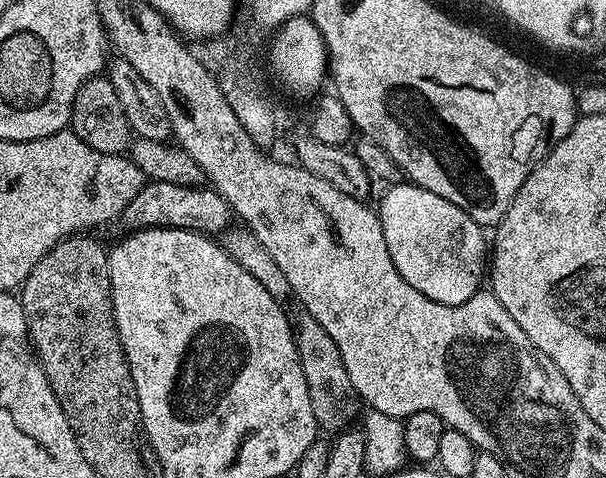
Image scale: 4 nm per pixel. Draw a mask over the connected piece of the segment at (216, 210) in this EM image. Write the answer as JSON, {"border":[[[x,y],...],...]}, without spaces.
{"border":[[[147,181],[146,185],[132,196],[128,208],[120,215],[123,231],[133,232],[147,230],[153,226],[180,228],[181,230],[196,230],[199,234],[218,236],[231,229],[236,215],[230,205],[220,196],[217,190],[201,186],[181,186],[168,182]]]}

